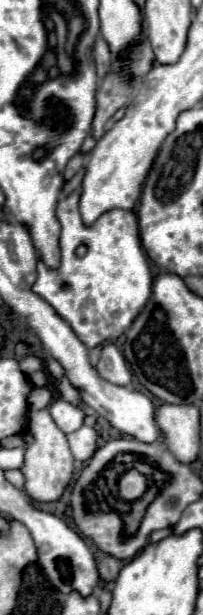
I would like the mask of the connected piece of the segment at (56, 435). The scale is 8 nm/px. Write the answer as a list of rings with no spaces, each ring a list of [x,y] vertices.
[[[30,410],[28,412],[28,432],[34,436],[34,442],[26,446],[26,456],[24,456],[24,492],[38,500],[38,502],[52,502],[58,500],[64,492],[64,488],[72,480],[74,472],[74,458],[66,440],[66,434],[56,426],[56,422],[50,418],[48,410]]]

